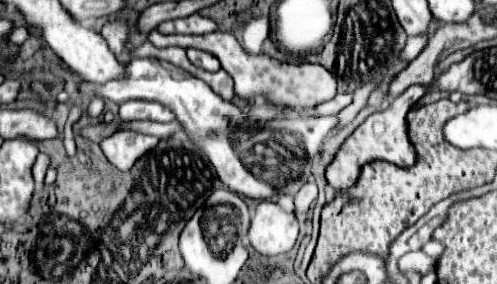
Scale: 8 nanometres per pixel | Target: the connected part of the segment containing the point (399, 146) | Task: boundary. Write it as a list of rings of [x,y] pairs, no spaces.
[[[436,81],[430,87],[420,87],[420,85],[412,85],[408,87],[400,97],[396,97],[388,109],[384,111],[376,111],[372,113],[340,147],[336,159],[332,161],[332,165],[326,169],[326,179],[328,183],[334,187],[336,193],[346,193],[356,185],[356,179],[360,177],[360,171],[364,167],[364,163],[372,163],[376,159],[384,159],[390,161],[394,165],[400,167],[412,167],[412,163],[416,163],[416,149],[412,147],[410,139],[408,139],[408,129],[404,129],[406,125],[406,115],[410,111],[410,107],[424,95],[428,93],[428,89],[432,89],[436,85]]]

